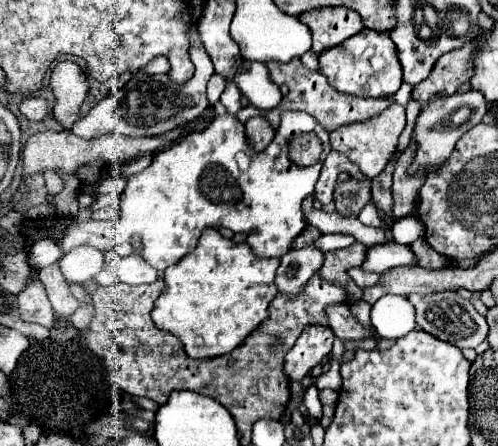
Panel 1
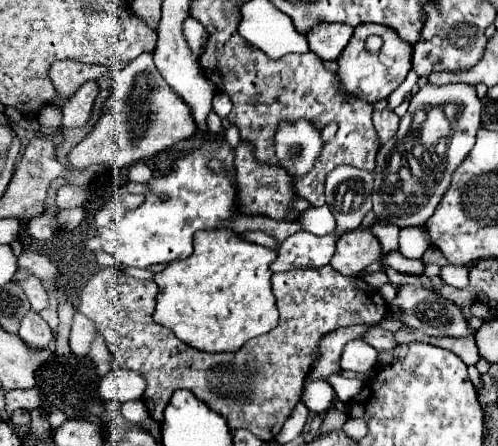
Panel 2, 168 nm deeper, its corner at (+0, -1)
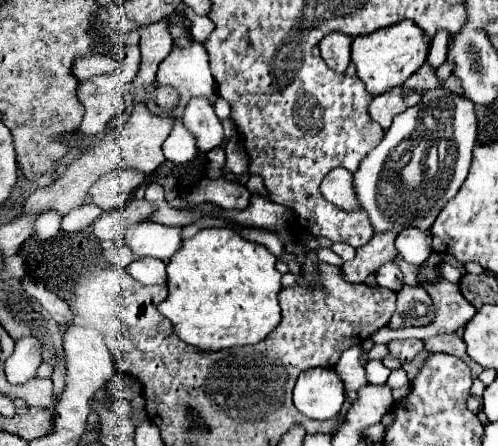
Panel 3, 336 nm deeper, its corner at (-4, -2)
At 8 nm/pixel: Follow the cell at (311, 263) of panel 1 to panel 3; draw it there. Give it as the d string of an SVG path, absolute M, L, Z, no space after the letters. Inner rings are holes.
M335 168L331 170L325 180L321 182L321 192L325 196L325 200L329 200L331 204L335 204L341 210L357 210L357 198L353 196L353 188L351 188L351 172L345 172L343 168Z

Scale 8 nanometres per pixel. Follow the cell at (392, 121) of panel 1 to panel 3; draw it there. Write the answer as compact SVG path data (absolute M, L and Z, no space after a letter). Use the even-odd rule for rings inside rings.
M395 86L389 92L373 96L368 109L369 114L375 122L381 124L383 130L387 130L393 118L409 106L415 106L423 98L423 94L423 90L403 90L401 86Z

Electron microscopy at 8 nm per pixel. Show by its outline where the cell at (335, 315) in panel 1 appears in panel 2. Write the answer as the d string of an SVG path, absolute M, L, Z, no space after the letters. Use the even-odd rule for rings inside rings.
M379 325L369 327L369 331L367 331L361 339L363 339L365 343L369 343L371 347L375 347L377 351L393 351L393 349L397 347L397 343L395 343L395 339L393 339L393 333L381 329Z

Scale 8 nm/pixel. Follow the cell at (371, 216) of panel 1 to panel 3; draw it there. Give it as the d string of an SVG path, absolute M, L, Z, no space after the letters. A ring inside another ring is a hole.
M403 286L397 294L397 308L387 322L387 328L421 326L433 320L433 300L421 286Z

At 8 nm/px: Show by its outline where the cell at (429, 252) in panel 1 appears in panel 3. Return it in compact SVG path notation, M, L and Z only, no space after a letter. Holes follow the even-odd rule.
M443 262L437 266L437 269L439 270L439 272L441 272L442 277L447 281L454 284L460 283L462 274L457 266Z

